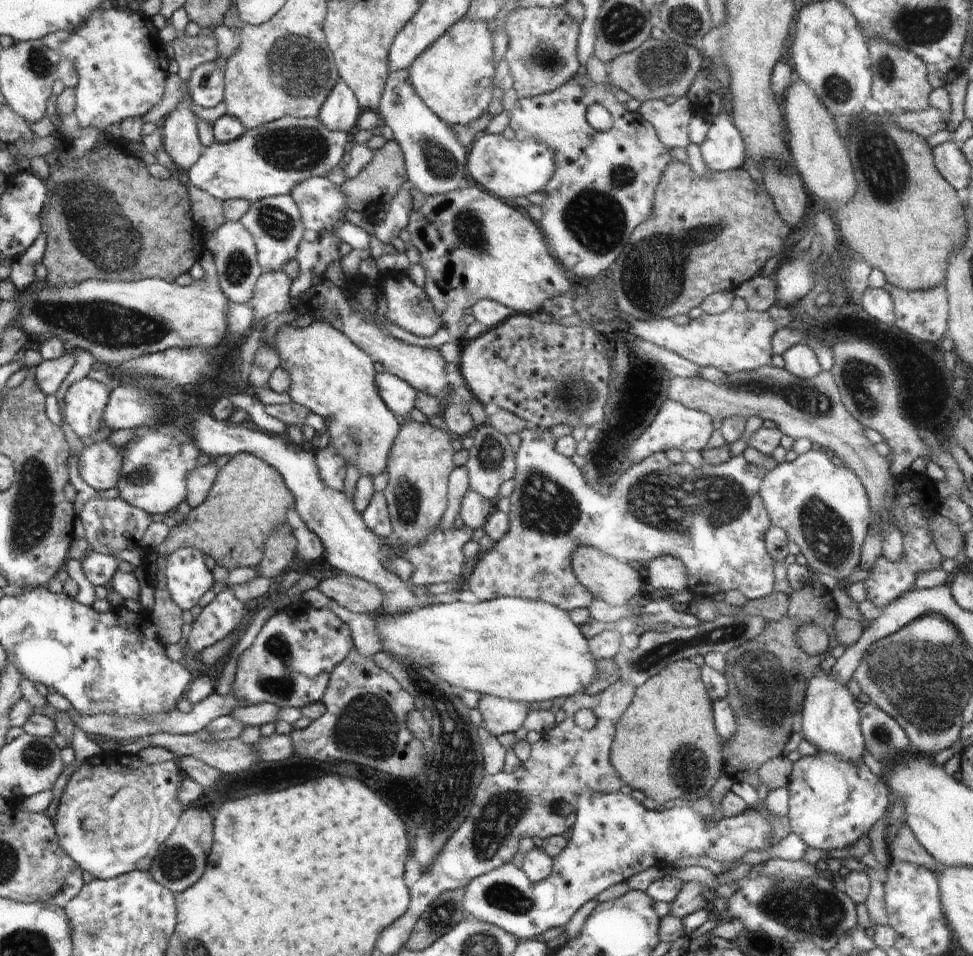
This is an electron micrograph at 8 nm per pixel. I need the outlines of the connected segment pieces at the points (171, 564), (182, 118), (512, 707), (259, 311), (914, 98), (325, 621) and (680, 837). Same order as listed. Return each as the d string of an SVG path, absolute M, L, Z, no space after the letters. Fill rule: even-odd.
M191 547L176 548L164 564L172 600L180 609L192 609L198 600L214 586L212 574L204 564L204 556Z
M186 94L180 104L159 123L163 149L170 155L176 166L183 172L195 167L196 160L206 150L198 140L196 116L190 112L194 100Z
M482 695L477 708L482 714L481 726L496 737L519 730L529 714L526 703L493 695Z
M266 270L259 283L256 283L255 291L252 292L252 300L248 300L248 304L254 310L254 320L261 320L265 323L271 315L275 316L285 311L290 305L290 287L293 283L294 280L290 279L288 274L282 270Z
M874 38L874 40L867 40L867 46L873 71L871 96L880 103L884 111L890 113L926 109L933 89L928 83L924 62L916 54L888 40Z
M301 603L281 609L265 622L254 642L238 658L232 692L248 705L272 703L301 710L323 700L331 673L348 656L352 644L348 624L328 608L316 610Z
M582 792L576 804L575 826L566 848L560 856L553 860L555 865L548 878L540 882L531 881L522 869L508 863L496 868L495 871L478 876L464 887L462 908L466 917L476 918L488 924L502 928L511 936L520 940L528 940L540 936L548 928L564 926L576 910L580 910L588 900L596 898L600 892L618 883L628 881L632 876L648 868L656 869L658 865L676 862L681 858L704 858L726 864L735 864L751 850L768 850L770 838L770 824L764 816L747 810L732 818L723 817L718 822L712 822L710 816L703 816L692 804L683 806L667 805L656 811L648 811L642 803L637 802L631 795L621 792L612 794L598 794L598 792Z

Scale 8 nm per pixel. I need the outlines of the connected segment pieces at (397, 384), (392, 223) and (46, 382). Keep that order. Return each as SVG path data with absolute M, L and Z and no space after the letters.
M387 371L376 374L376 390L382 402L396 416L409 416L416 408L418 392L410 384Z
M402 185L400 190L394 194L390 202L390 210L384 216L384 220L374 225L374 237L384 244L392 245L392 240L398 238L400 232L405 230L409 224L412 194L407 185Z
M66 354L58 359L46 359L35 368L35 378L44 394L57 394L62 391L63 381L76 364L74 354Z

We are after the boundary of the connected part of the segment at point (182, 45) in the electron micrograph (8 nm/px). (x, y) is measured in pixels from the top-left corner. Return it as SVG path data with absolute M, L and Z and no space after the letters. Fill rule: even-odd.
M178 8L169 18L168 22L176 30L176 38L170 43L171 57L176 60L180 70L178 76L184 82L188 81L190 72L202 64L204 60L216 59L217 43L216 36L211 31L189 36L184 33L185 24L181 24L184 19L183 11Z

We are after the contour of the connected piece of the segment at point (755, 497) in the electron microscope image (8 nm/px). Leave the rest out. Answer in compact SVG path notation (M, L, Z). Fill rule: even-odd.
M528 424L519 435L522 443L515 456L515 475L511 479L514 480L514 491L509 497L512 505L510 530L482 554L466 579L466 588L479 601L512 596L548 602L568 613L576 608L588 609L594 602L594 594L575 577L574 566L571 565L577 548L588 546L624 563L650 561L666 555L680 558L688 572L687 596L695 591L713 598L715 593L725 594L735 589L747 599L765 598L772 582L774 564L765 550L764 536L771 524L758 488L767 471L746 462L743 454L733 456L718 466L702 462L694 468L686 462L674 465L665 452L658 452L633 464L618 478L614 490L604 496L592 488L582 468L577 468L571 458L562 456L556 450L556 437L549 430L540 430Z

